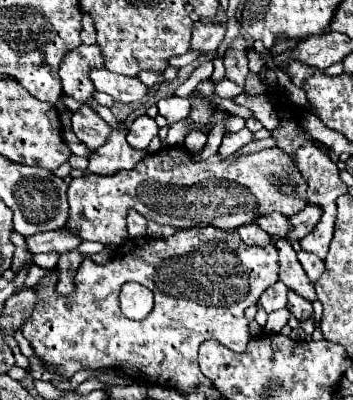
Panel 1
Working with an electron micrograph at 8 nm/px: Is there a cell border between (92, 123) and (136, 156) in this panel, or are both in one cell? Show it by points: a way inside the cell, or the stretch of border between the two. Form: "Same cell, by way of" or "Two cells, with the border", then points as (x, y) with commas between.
Two cells, with the border (90, 152), (97, 151), (97, 149), (100, 149), (103, 145), (105, 145), (105, 143), (108, 141), (110, 130), (112, 128)

